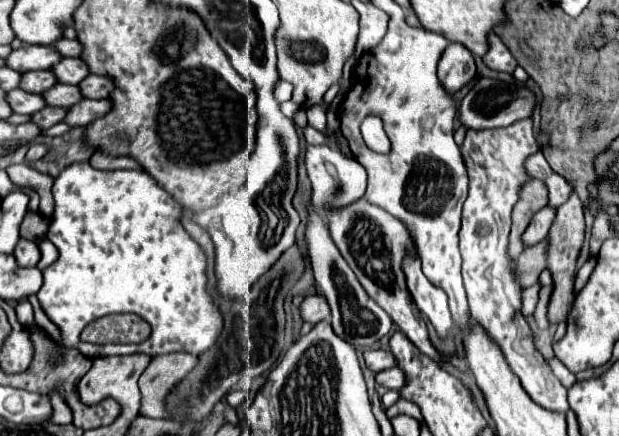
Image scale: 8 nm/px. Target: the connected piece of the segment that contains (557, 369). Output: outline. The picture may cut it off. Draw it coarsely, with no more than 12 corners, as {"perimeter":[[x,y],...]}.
{"perimeter":[[558,359],[548,361],[556,377],[564,387],[576,383],[574,373],[570,373]]}

